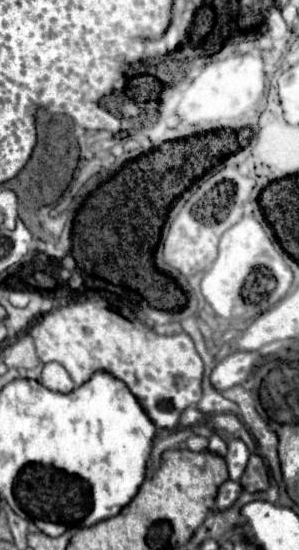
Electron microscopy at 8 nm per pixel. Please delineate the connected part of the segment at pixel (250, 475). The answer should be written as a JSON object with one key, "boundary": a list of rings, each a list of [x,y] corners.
{"boundary":[[[251,455],[249,465],[243,473],[243,487],[247,493],[265,491],[269,487],[269,473],[267,473],[267,467],[259,455]]]}

